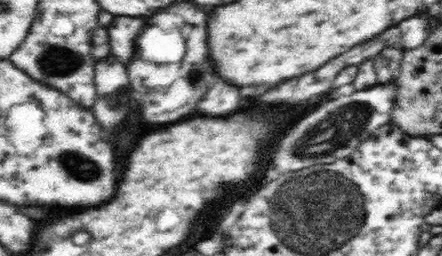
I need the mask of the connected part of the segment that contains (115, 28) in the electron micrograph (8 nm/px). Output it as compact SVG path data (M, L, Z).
M114 16L114 21L108 24L108 35L112 55L122 57L122 61L128 61L132 55L132 45L136 39L136 33L140 31L142 17L120 17Z

